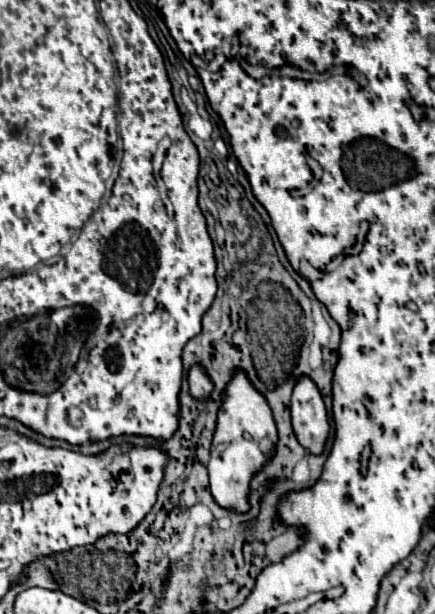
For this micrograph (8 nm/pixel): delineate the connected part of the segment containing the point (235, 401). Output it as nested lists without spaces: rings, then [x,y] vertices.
[[[236,370],[234,378],[230,378],[230,382],[226,384],[226,394],[222,396],[222,406],[218,408],[218,422],[210,448],[208,474],[212,496],[220,506],[236,512],[246,512],[250,508],[250,478],[270,460],[278,442],[272,410],[262,394],[254,394],[258,394],[258,390],[254,390],[254,384],[246,378],[246,374],[242,374],[242,370]]]

